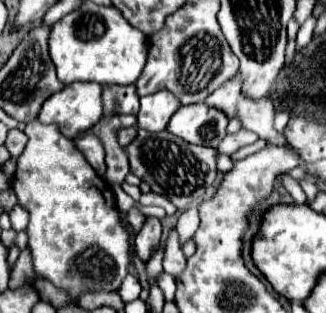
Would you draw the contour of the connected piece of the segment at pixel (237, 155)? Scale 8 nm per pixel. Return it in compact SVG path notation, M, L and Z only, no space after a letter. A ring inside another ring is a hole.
M258 139L254 144L244 146L240 148L237 152L233 153L230 158L236 162L236 160L242 160L249 155L252 155L259 150L263 149L267 145L267 142L262 139Z

